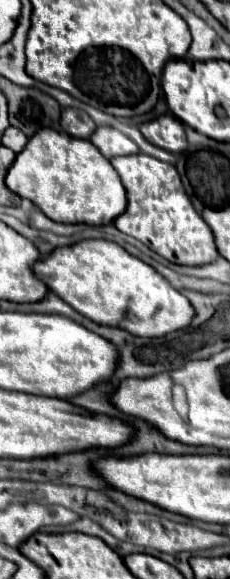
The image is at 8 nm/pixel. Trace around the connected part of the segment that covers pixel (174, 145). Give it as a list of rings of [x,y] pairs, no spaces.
[[[163,114],[155,120],[149,120],[141,124],[141,134],[155,146],[169,150],[169,152],[183,152],[187,148],[187,138],[181,120],[177,120],[173,114]]]

